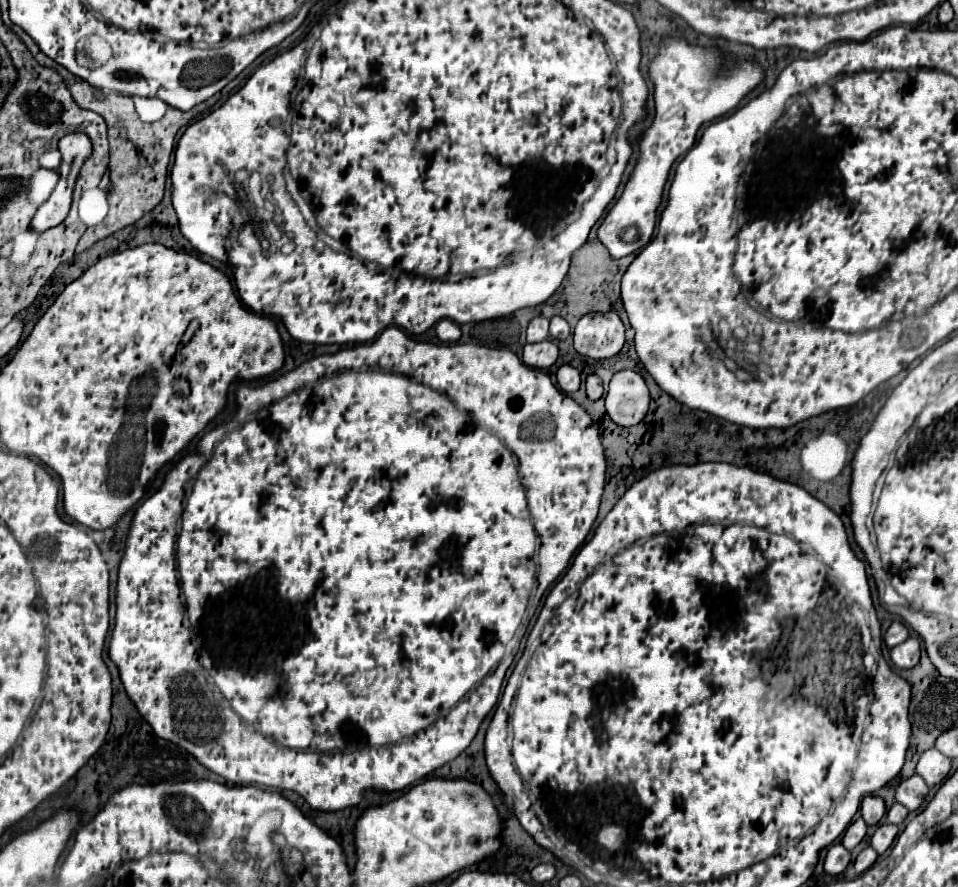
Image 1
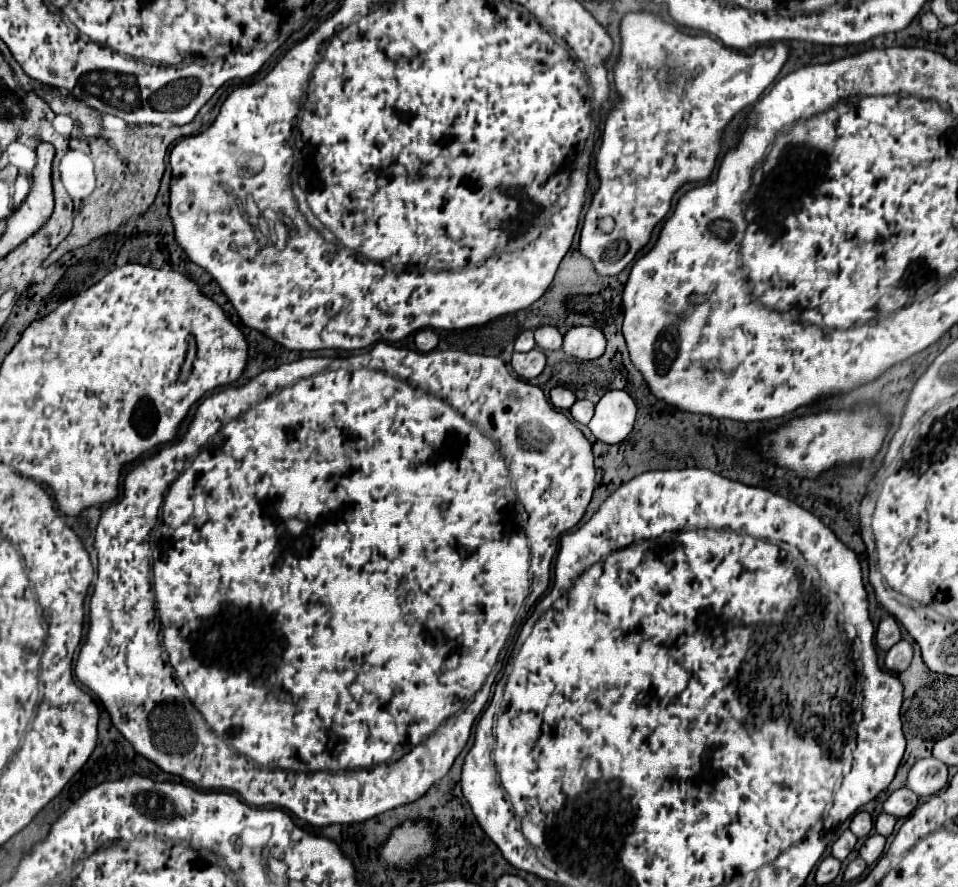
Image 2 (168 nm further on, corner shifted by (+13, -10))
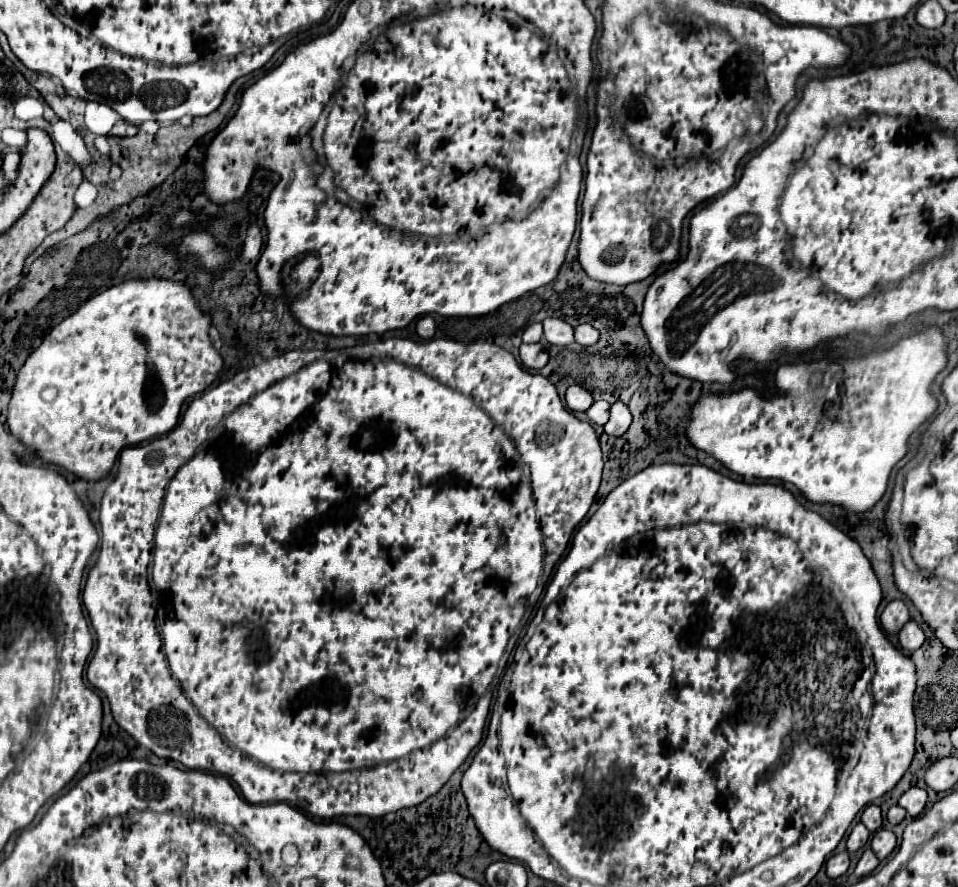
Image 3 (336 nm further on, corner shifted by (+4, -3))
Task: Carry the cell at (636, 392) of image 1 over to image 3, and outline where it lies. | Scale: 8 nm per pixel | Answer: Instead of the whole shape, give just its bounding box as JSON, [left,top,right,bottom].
[604,401,632,437]

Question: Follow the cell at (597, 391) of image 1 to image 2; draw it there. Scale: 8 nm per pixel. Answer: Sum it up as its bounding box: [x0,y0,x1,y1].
[571,400,595,424]

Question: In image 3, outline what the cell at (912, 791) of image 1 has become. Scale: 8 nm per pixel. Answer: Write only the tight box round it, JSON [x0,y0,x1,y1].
[900,787,928,817]

